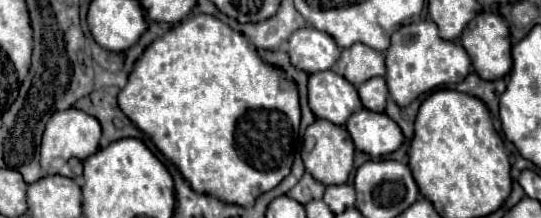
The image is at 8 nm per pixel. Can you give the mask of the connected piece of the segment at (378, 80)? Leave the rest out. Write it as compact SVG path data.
M373 77L369 81L365 81L363 85L357 87L359 97L365 105L365 109L371 109L375 113L383 113L385 111L385 103L387 103L387 83L383 77Z

